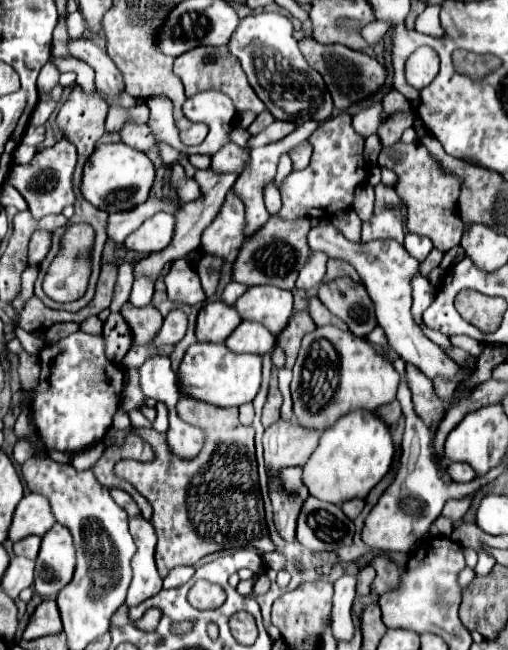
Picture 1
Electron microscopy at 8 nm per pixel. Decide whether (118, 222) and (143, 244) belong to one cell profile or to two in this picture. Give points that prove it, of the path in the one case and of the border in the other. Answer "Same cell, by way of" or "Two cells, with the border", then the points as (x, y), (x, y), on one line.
Two cells, with the border (122, 244), (131, 233), (134, 233), (143, 224), (143, 221), (158, 213), (158, 210), (165, 210), (167, 213), (174, 214)

